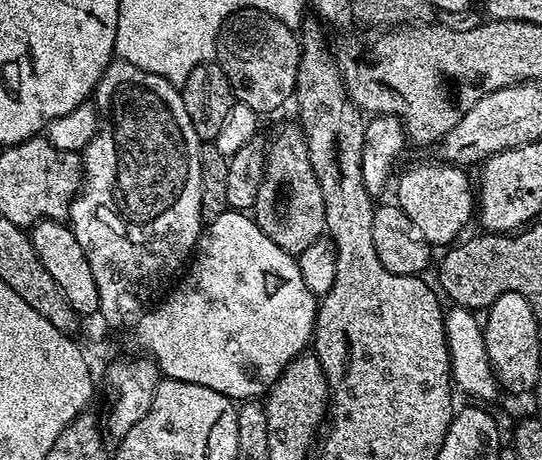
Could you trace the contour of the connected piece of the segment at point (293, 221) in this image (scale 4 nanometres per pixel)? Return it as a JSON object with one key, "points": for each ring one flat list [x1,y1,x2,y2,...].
{"points":[[301,124,282,125,274,142,266,149,266,174,260,183,256,203,252,210,254,222,284,251,300,254,304,247,316,243,318,237,326,233,324,195,312,169,310,152]]}

